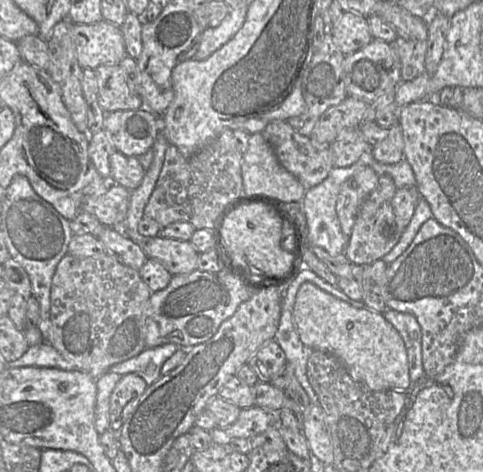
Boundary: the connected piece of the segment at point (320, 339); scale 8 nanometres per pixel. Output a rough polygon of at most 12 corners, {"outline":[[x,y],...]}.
{"outline":[[305,282],[301,341],[372,390],[412,386],[404,341],[382,312]]}

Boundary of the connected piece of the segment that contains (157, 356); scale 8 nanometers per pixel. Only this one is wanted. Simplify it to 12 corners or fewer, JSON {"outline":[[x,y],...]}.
{"outline":[[185,346],[147,347],[139,355],[113,365],[109,372],[134,373],[151,385],[164,362]]}

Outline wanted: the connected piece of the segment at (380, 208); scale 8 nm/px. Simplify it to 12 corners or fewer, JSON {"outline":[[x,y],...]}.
{"outline":[[390,176],[361,205],[344,250],[353,263],[382,259],[404,220],[391,206]]}

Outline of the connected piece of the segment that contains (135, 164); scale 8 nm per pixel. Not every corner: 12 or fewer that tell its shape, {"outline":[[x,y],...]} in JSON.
{"outline":[[110,156],[111,180],[130,191],[146,173],[137,157]]}

